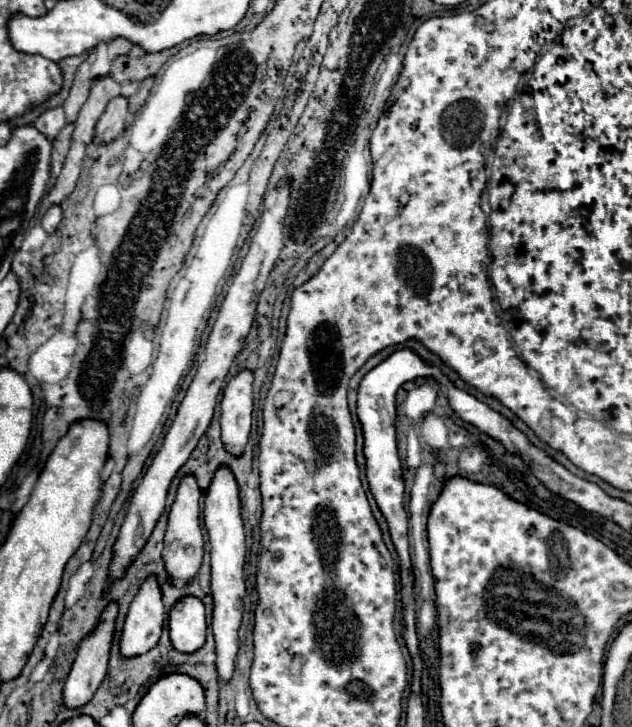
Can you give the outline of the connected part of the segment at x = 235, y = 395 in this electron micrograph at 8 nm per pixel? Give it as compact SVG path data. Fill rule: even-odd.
M241 370L235 374L221 400L221 434L223 444L231 454L241 454L249 432L253 414L253 372Z

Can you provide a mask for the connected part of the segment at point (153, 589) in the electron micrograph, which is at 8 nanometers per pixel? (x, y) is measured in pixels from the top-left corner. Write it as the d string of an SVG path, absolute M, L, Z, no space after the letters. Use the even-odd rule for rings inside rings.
M149 576L141 584L129 610L131 612L127 614L121 632L121 654L123 656L145 654L159 642L165 620L161 588L155 576Z

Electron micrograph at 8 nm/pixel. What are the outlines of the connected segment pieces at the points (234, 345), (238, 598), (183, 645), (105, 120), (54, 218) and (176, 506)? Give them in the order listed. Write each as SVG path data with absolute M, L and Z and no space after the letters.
M283 180L277 188L277 204L267 208L261 216L261 224L255 232L255 236L251 238L251 244L249 244L249 252L247 256L243 258L243 264L239 268L239 272L233 276L233 282L227 290L227 296L219 308L219 314L217 314L217 320L213 324L213 330L211 330L211 336L207 340L207 346L205 346L205 358L203 362L199 364L197 368L197 374L177 410L177 416L175 420L171 422L167 434L165 434L165 440L163 440L163 446L161 450L157 452L157 456L153 458L149 470L145 472L143 480L139 482L137 490L133 492L133 498L129 502L129 512L125 516L125 522L121 526L121 532L119 532L119 538L115 542L115 556L113 556L113 562L111 562L111 578L119 578L123 574L123 568L131 564L131 560L141 552L143 544L147 542L151 530L155 528L159 516L163 514L165 510L165 500L167 500L167 490L169 490L169 484L173 480L173 476L177 474L177 470L187 462L189 454L193 452L193 448L197 446L199 438L205 434L205 430L209 428L211 424L211 418L213 418L213 412L215 412L215 404L217 404L217 396L221 392L221 386L223 386L223 380L229 372L229 366L233 362L233 358L237 356L237 352L241 350L247 334L249 334L249 328L253 324L253 316L255 316L255 306L257 306L257 298L261 294L261 290L265 288L265 282L267 282L267 276L279 256L279 250L283 246L283 234L281 234L281 218L285 216L287 212L287 204L289 204L289 182Z
M225 464L217 468L211 486L205 496L205 526L211 542L211 592L215 602L213 612L213 634L217 644L217 670L219 682L227 682L235 668L235 656L239 650L239 626L243 614L243 596L245 596L245 580L243 580L243 566L245 566L245 530L241 518L241 502L239 502L239 486L237 480Z
M197 596L181 598L169 612L171 642L179 652L195 652L205 644L205 606Z
M117 96L113 98L103 116L95 124L95 136L99 144L109 144L113 142L123 130L125 130L125 120L129 120L129 110L127 110L127 98Z
M53 204L53 206L45 212L45 216L43 216L43 220L41 220L41 226L45 228L47 234L53 234L59 222L61 222L61 208L59 208L57 204Z
M185 474L177 486L177 496L169 512L169 524L167 524L167 534L165 534L163 560L165 560L165 568L171 580L189 582L201 566L203 534L201 534L201 524L199 524L199 500L201 500L201 490L197 486L197 478L193 474Z

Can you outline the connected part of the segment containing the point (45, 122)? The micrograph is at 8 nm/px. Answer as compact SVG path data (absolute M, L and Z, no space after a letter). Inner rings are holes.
M61 106L49 108L47 112L43 112L43 114L35 120L35 128L37 128L39 132L43 132L49 140L53 140L63 126L65 126L65 114L63 114L63 108L61 108Z

